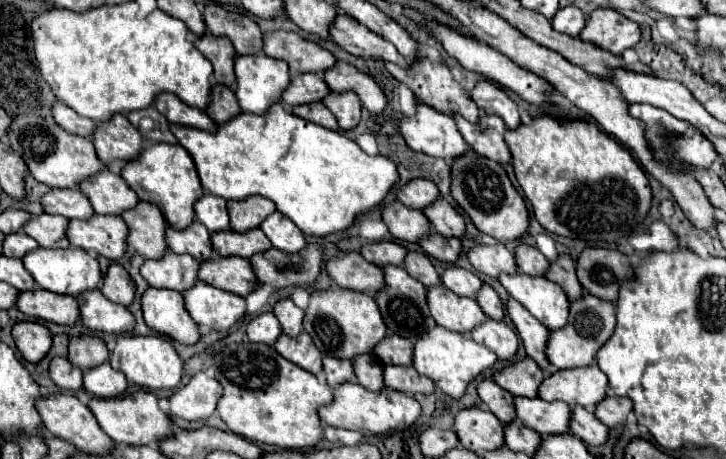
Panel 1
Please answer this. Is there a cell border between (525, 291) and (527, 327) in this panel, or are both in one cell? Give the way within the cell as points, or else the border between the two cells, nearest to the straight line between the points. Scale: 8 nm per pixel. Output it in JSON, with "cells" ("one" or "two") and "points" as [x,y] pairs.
{"cells":"two","points":[[509,297],[520,302],[549,331]]}

